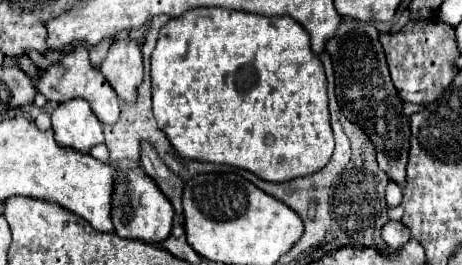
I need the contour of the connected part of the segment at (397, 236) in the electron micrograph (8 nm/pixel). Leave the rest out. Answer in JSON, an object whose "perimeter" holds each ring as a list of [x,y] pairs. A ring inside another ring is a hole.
{"perimeter":[[[386,222],[386,226],[382,228],[382,238],[390,248],[402,248],[412,236],[408,230],[408,238],[406,238],[406,226],[402,222]]]}

